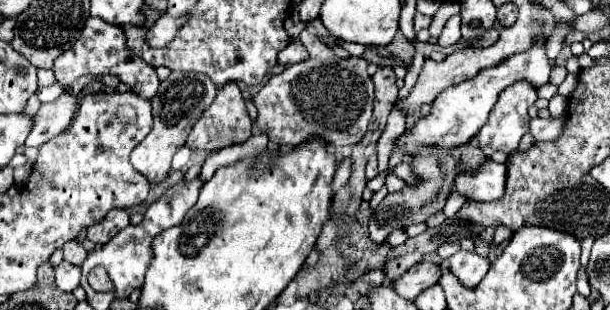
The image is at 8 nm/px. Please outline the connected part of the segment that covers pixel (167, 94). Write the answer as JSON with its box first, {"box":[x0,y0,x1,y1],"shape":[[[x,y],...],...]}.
{"box":[131,71,217,183],"shape":[[[173,71],[169,75],[169,79],[165,79],[159,85],[157,95],[151,99],[155,125],[153,125],[151,133],[131,151],[131,165],[141,175],[145,175],[149,181],[153,181],[153,183],[163,181],[167,177],[167,173],[171,171],[171,159],[173,159],[173,155],[177,153],[179,147],[185,145],[189,129],[197,123],[197,119],[201,117],[203,109],[213,103],[215,95],[217,95],[217,87],[203,73]]]}

